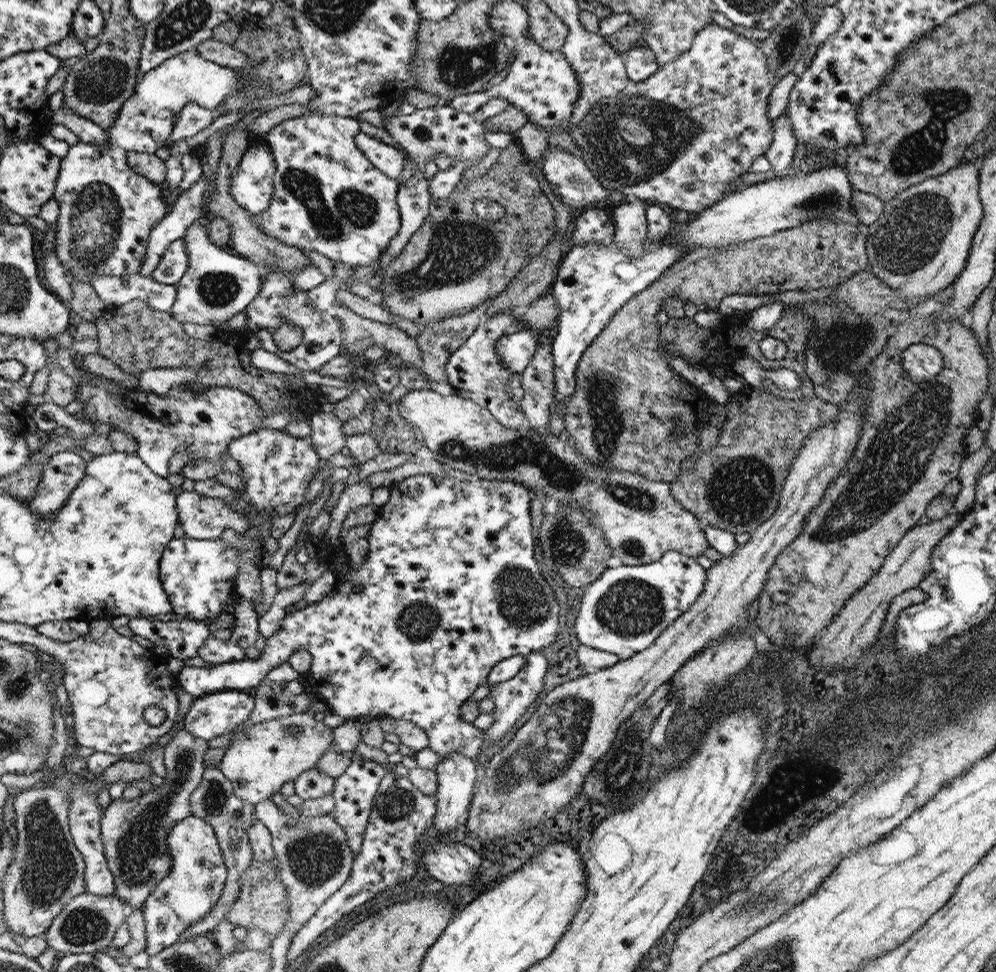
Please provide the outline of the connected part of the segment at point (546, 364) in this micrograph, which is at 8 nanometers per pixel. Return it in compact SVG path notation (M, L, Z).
M546 330L538 338L536 353L521 372L522 412L527 419L528 427L542 428L547 426L550 410L554 404L554 357L552 357L552 342L555 330Z

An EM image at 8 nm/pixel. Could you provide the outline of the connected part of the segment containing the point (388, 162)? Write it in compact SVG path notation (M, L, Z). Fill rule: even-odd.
M362 133L355 136L355 143L371 159L377 170L389 178L396 179L401 175L404 166L404 156L398 148Z

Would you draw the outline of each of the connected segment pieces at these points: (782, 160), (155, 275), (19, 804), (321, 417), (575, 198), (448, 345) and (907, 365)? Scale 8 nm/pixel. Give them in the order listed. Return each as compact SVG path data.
M785 112L773 121L774 136L770 147L764 154L775 172L790 167L793 162L797 140L792 134L792 126Z
M183 238L170 245L159 264L152 271L152 280L160 284L177 285L186 274L188 268L187 246Z
M41 785L14 796L18 840L16 859L4 875L4 916L11 932L26 939L44 937L68 901L86 891L86 864L67 831L70 807L62 792Z
M318 411L309 414L309 422L312 431L307 438L310 438L313 450L322 463L346 446L347 436L342 432L343 421L336 414Z
M560 146L548 150L543 161L545 180L565 206L577 215L591 203L607 203L610 191L604 189L586 167L583 159Z
M484 302L471 312L444 318L439 322L434 322L430 326L420 327L420 334L418 334L418 337L415 339L418 344L418 352L420 352L420 356L422 356L422 364L419 368L420 374L428 375L428 380L430 380L431 383L446 382L448 380L448 374L446 374L448 357L466 342L466 339L478 326L481 326L485 322L488 316L487 313L489 312L489 306L488 303Z
M912 344L904 348L902 367L906 372L906 382L914 385L920 381L929 381L936 377L944 364L941 352L935 346L928 344Z

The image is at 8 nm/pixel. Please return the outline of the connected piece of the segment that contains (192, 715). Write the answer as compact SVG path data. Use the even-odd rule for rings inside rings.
M217 691L193 701L184 728L209 741L243 724L254 709L251 691Z

